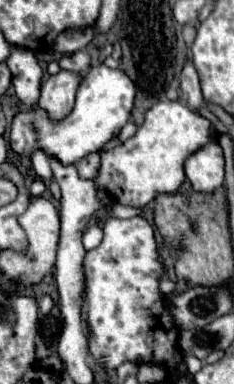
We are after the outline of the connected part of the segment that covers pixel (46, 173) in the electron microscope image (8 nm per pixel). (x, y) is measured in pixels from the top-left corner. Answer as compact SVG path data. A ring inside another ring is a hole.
M38 151L38 153L32 155L32 165L34 165L34 171L38 173L38 177L40 177L42 181L48 183L48 181L52 179L52 169L50 169L48 157L46 157L42 151Z

